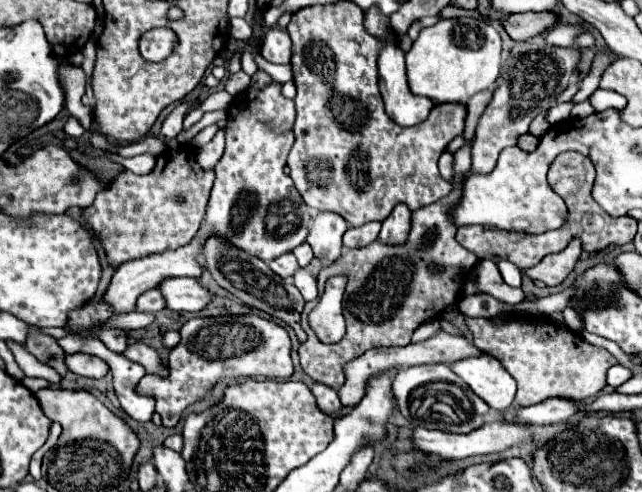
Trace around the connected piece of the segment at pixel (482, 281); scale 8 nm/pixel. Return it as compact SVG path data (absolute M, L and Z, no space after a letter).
M480 261L476 265L476 269L478 269L476 281L472 281L472 289L466 289L462 297L486 293L502 303L508 303L508 305L516 305L516 303L524 301L524 291L512 289L510 285L506 285L500 271L498 271L498 265L494 261Z

